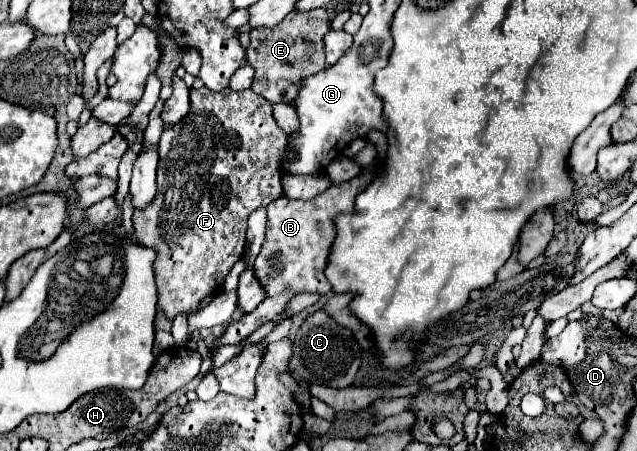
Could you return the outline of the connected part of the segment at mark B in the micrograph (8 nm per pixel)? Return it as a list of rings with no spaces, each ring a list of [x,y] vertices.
[[[363,170],[361,176],[355,176],[339,186],[331,186],[325,192],[321,192],[319,196],[311,198],[311,200],[291,200],[287,196],[281,196],[279,200],[271,202],[267,206],[267,236],[265,242],[261,246],[261,252],[255,260],[255,276],[259,278],[259,282],[263,284],[263,288],[267,290],[269,296],[275,296],[279,292],[283,292],[283,288],[295,292],[317,292],[321,296],[331,292],[331,282],[325,276],[325,266],[331,254],[331,244],[337,236],[335,230],[335,218],[339,214],[353,214],[355,212],[355,198],[359,192],[363,192],[375,178],[375,170]]]

